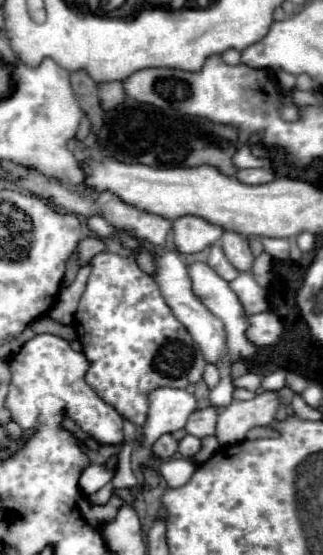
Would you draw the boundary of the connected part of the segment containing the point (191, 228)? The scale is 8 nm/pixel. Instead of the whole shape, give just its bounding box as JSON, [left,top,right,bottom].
[172,215,224,253]

